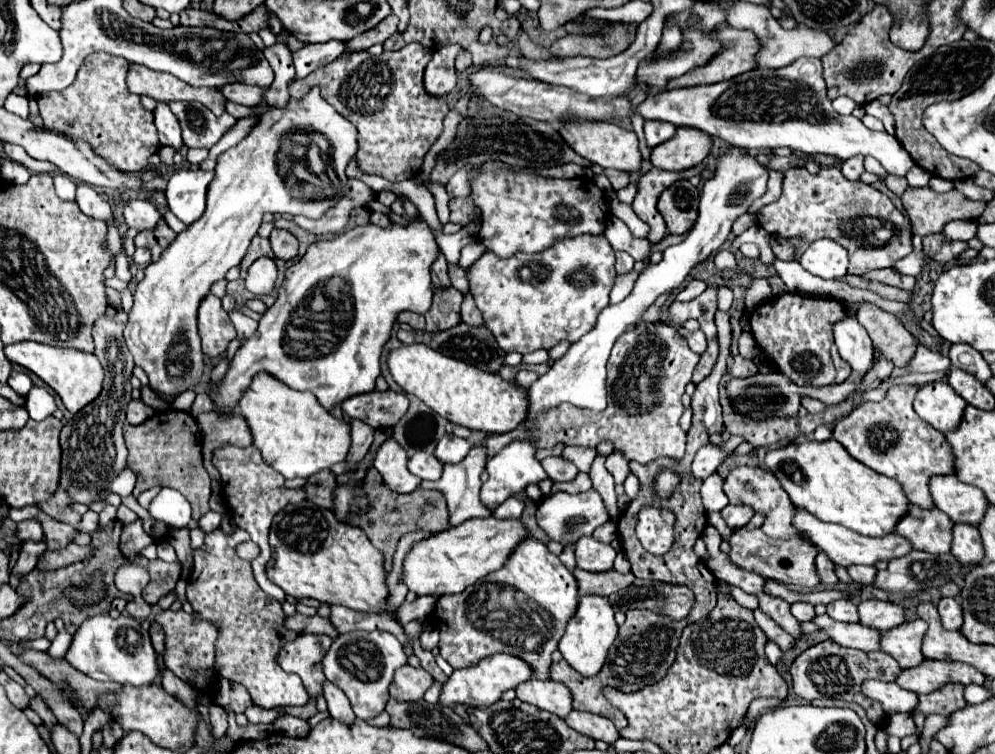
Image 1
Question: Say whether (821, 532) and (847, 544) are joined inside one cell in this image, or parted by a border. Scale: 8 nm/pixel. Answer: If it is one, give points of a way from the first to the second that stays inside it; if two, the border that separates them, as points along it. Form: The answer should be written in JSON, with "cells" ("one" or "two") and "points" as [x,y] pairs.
{"cells":"one","points":[[847,545]]}

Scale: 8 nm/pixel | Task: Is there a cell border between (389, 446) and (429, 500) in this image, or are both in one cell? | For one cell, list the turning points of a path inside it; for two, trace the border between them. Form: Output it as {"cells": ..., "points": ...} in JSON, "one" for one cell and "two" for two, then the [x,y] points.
{"cells":"two","points":[[374,466],[381,474],[385,485],[397,493],[412,493],[420,488]]}

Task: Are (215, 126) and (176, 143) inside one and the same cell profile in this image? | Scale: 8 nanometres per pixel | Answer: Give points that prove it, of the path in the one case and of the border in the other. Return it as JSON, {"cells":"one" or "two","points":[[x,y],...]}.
{"cells":"two","points":[[169,104],[171,111],[173,111],[175,117],[177,117],[179,123],[181,124],[182,136],[185,145]]}

